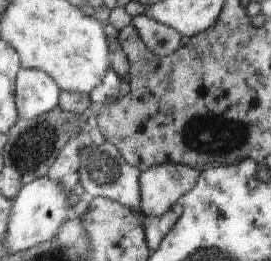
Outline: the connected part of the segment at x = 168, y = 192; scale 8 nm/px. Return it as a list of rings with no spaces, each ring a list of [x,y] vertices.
[[[165,162],[142,171],[139,182],[143,216],[158,217],[165,214],[195,186],[199,176],[199,169],[173,162]]]

